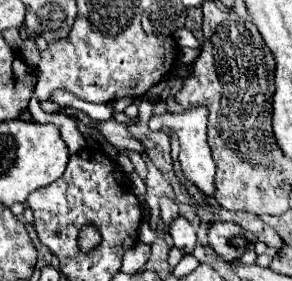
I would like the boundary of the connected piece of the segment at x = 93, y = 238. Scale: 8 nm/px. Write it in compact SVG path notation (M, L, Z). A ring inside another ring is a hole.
M86 224L80 232L80 252L90 252L92 248L96 248L96 244L100 244L100 232L96 232L96 228L92 228L92 224Z

